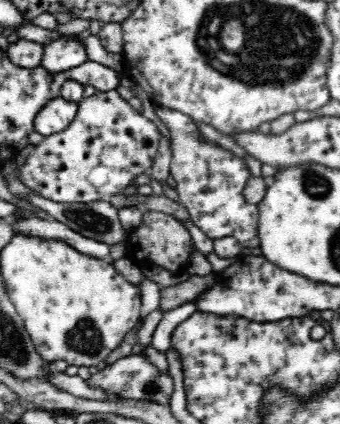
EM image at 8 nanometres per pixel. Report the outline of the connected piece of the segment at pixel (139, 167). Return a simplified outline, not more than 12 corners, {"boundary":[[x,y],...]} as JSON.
{"boundary":[[114,90],[83,98],[19,179],[54,202],[122,194],[158,126]]}

